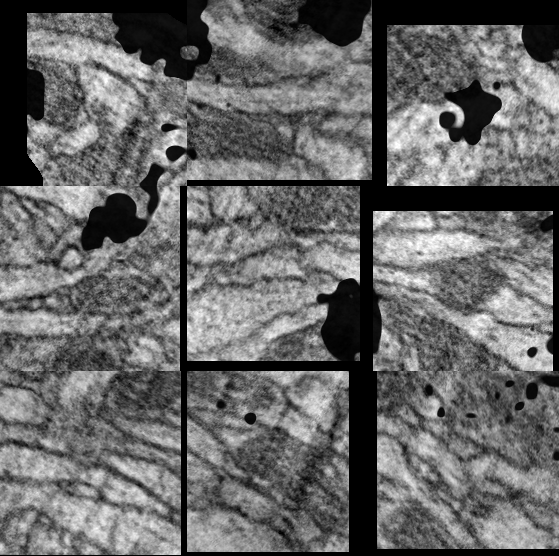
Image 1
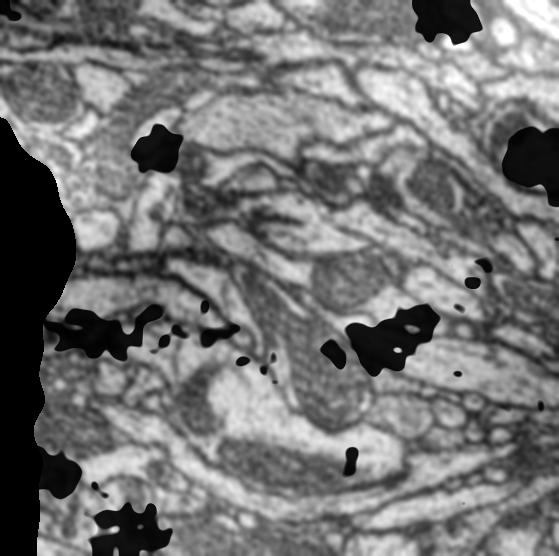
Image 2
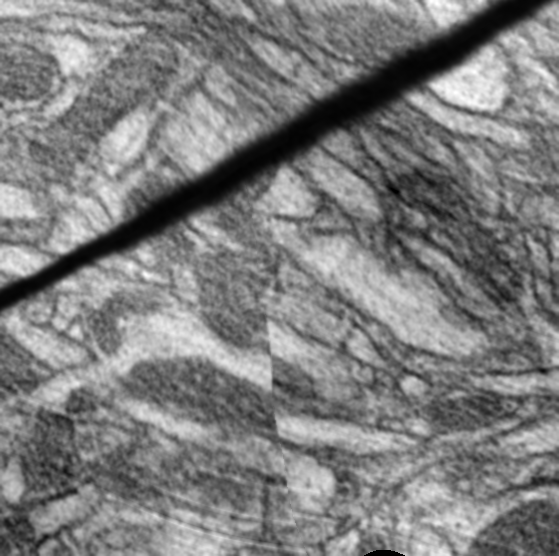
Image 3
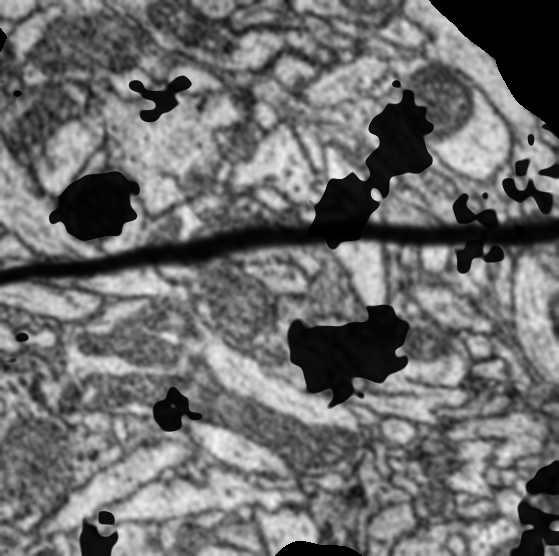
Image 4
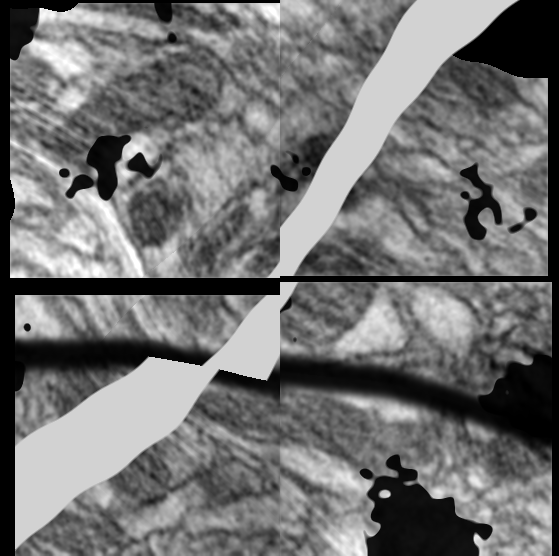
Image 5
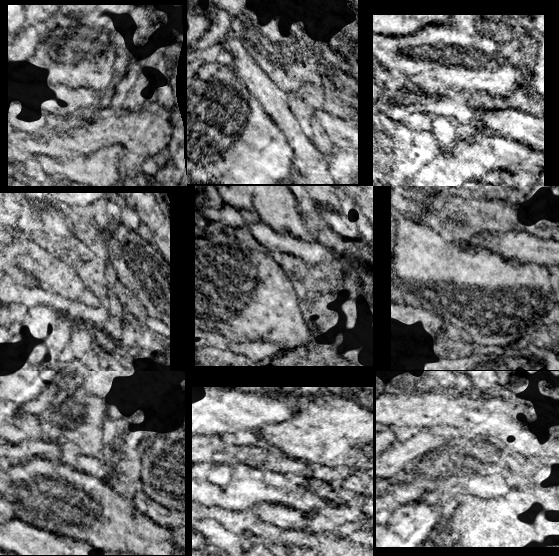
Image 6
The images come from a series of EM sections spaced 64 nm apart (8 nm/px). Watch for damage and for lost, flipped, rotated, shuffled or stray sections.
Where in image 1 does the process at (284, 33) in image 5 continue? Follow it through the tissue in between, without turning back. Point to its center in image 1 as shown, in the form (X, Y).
(229, 200)

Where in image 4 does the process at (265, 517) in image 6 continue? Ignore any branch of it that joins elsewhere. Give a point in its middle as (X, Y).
(294, 71)

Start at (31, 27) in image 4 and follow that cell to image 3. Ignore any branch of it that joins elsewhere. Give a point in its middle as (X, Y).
(63, 103)

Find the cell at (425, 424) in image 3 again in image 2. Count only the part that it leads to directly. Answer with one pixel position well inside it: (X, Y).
(496, 474)

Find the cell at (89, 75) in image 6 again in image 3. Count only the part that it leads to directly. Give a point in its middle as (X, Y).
(419, 312)

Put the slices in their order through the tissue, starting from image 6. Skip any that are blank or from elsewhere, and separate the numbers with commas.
6, 4, 5, 3, 2, 1

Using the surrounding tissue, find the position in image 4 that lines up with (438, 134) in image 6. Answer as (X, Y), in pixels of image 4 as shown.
(119, 438)

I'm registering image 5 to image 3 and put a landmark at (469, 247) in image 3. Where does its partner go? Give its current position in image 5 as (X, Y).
(543, 340)

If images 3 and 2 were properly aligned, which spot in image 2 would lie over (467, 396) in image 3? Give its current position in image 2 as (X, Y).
(552, 442)

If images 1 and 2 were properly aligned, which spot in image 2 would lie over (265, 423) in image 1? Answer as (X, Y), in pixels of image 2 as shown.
(494, 249)

